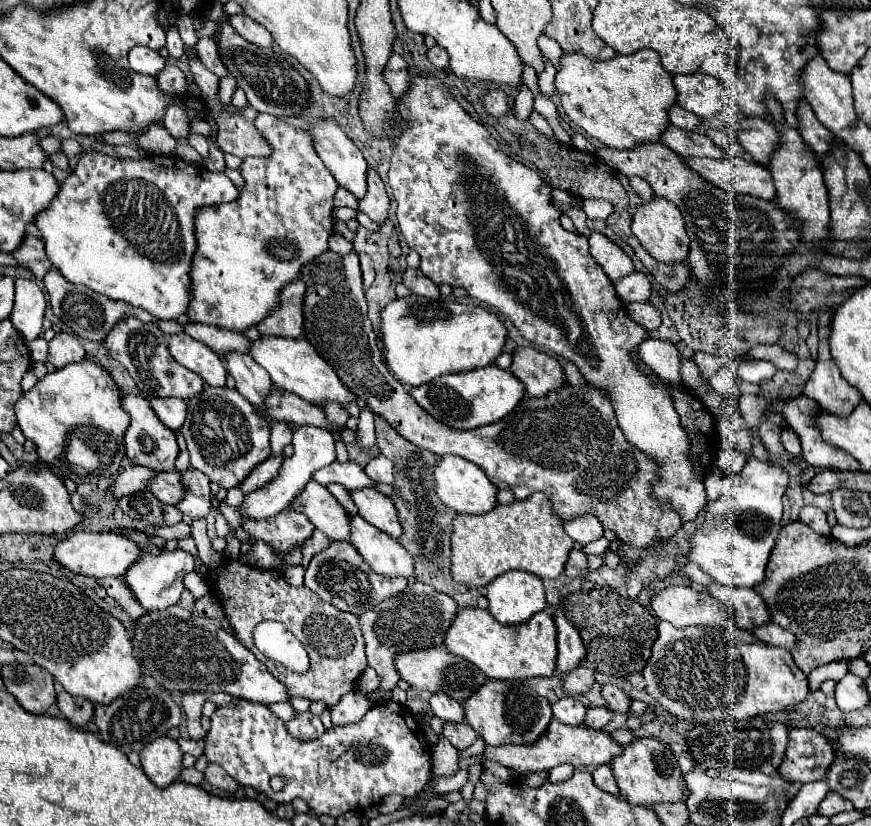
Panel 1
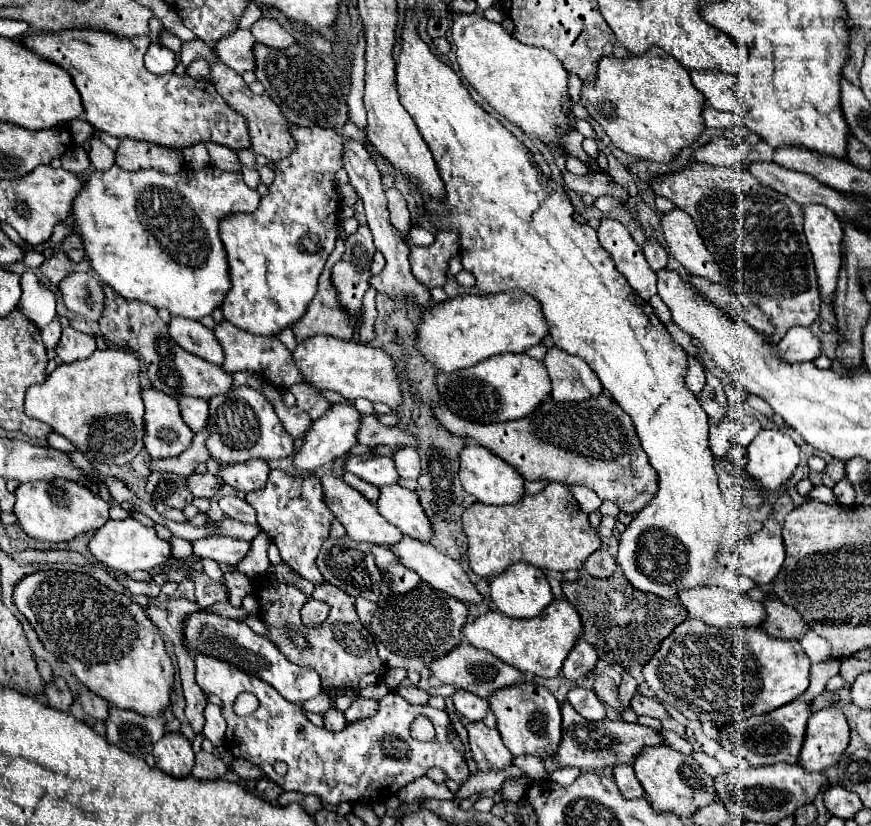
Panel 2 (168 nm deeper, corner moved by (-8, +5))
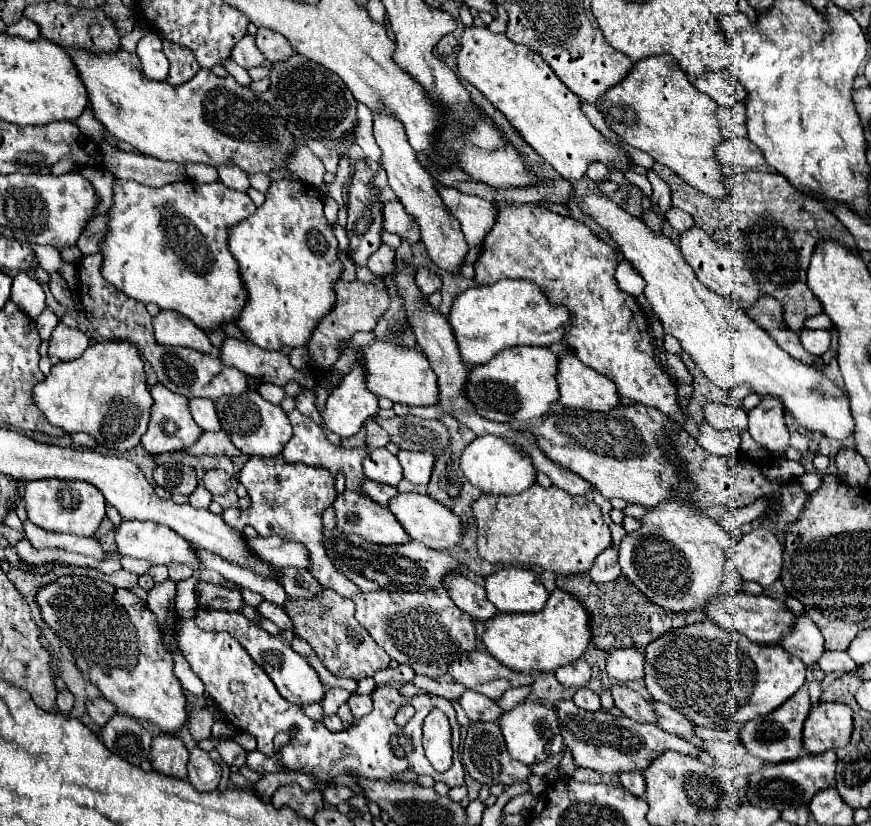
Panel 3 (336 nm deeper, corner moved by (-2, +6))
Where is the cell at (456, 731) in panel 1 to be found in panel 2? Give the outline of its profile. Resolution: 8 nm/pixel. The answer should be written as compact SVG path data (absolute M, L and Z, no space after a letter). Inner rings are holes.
M471 722L467 730L471 756L479 770L503 770L513 764L513 754L505 748L497 728L489 728L483 722Z

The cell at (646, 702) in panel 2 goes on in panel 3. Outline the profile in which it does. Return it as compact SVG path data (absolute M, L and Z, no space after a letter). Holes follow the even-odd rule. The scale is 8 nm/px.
M649 701L653 711L655 711L655 723L669 731L669 733L675 733L679 737L693 737L693 723L687 721L679 711L675 711L673 707L665 705L665 703L659 703L659 701Z

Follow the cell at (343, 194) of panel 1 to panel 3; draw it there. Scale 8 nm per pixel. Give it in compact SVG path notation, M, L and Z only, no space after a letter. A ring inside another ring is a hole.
M419 267L419 269L417 269L417 277L415 277L415 281L417 281L419 289L421 289L427 297L429 297L431 293L435 293L435 291L441 289L441 279L439 279L439 275L431 273L431 271L425 269L425 267Z

